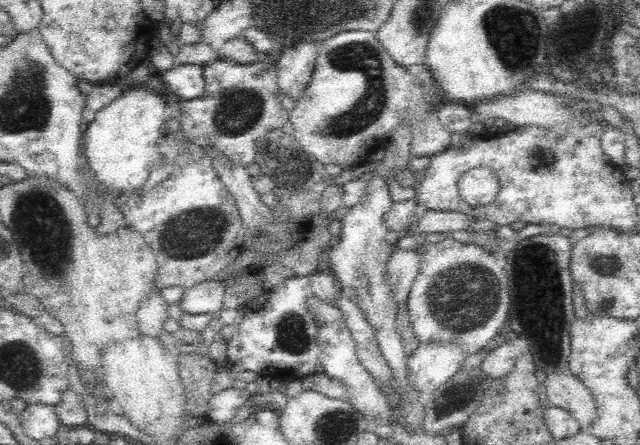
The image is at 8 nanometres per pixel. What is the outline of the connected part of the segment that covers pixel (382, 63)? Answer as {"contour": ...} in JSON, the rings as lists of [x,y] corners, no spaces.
{"contour":[[[365,31],[339,33],[319,43],[319,53],[311,82],[303,97],[297,99],[293,110],[289,113],[289,121],[293,128],[292,136],[306,153],[323,166],[336,164],[346,170],[364,166],[375,145],[379,145],[379,141],[385,141],[389,137],[389,132],[399,122],[405,122],[411,132],[411,156],[431,157],[450,147],[452,132],[445,129],[439,121],[437,109],[434,108],[433,111],[428,109],[424,97],[425,88],[421,86],[421,81],[409,73],[407,68],[397,65],[373,33]]]}

